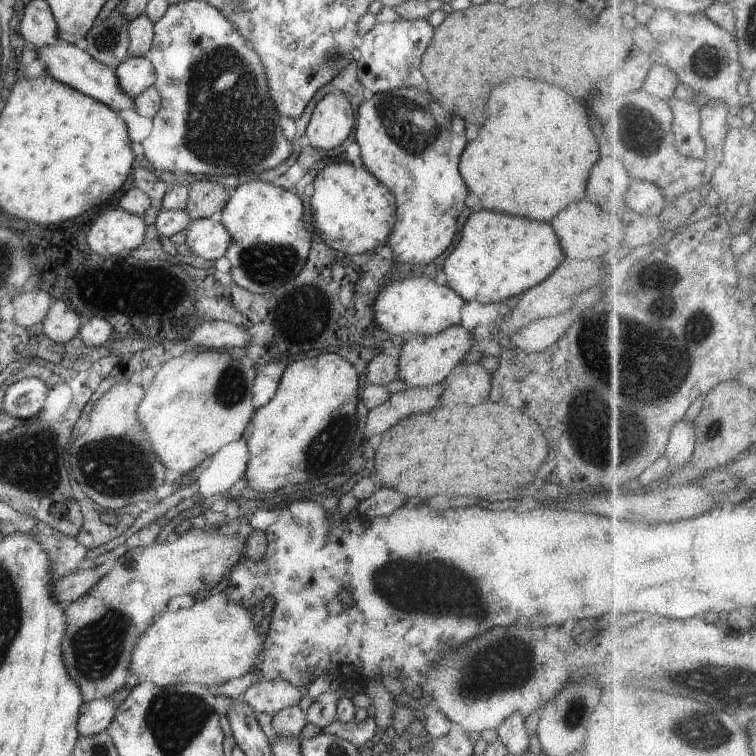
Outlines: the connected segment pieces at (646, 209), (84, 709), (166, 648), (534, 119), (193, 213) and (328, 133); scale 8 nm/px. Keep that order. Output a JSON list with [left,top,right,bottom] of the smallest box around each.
[[626,179,668,217],[77,698,117,737],[130,592,265,690],[458,78,601,222],[186,178,229,220],[305,91,354,150]]

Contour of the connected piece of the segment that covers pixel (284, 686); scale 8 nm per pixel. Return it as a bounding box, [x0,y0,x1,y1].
[241,679,302,715]

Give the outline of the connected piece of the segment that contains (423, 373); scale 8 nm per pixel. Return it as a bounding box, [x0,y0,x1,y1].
[397,324,476,387]

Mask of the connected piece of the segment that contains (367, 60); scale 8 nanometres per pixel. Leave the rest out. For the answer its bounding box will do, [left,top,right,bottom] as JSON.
[356,18,434,94]

